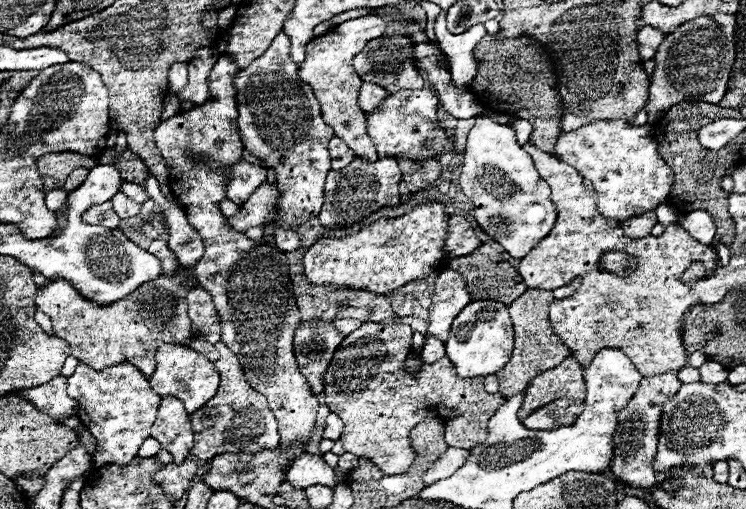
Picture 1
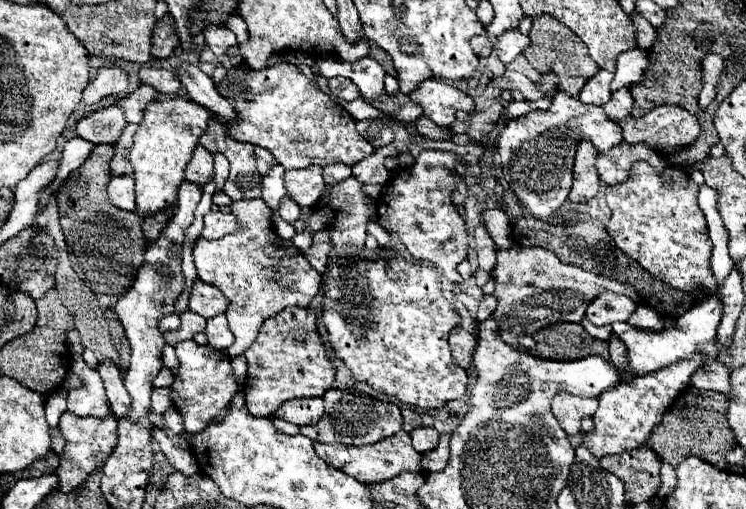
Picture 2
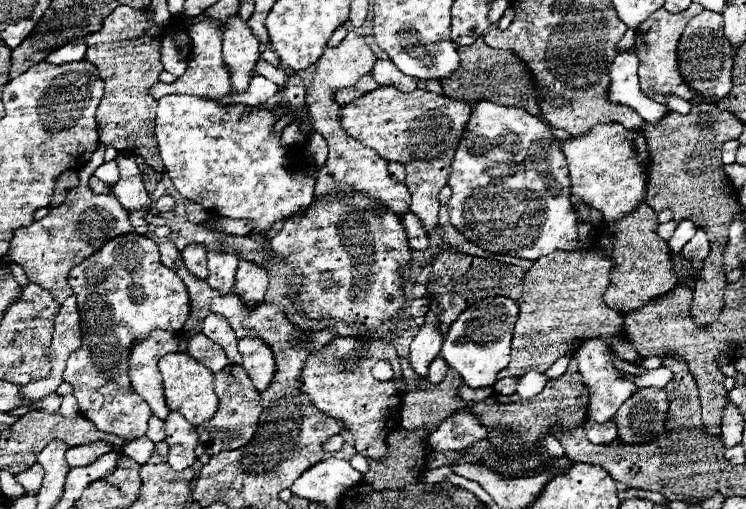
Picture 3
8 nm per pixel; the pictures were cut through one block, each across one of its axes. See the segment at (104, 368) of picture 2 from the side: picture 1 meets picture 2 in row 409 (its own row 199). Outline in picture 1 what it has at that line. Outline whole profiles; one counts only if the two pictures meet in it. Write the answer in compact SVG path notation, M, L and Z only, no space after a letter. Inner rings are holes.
M118 192L114 198L112 198L112 206L114 206L114 212L120 216L120 218L130 218L134 214L140 212L140 204L132 202L126 194Z

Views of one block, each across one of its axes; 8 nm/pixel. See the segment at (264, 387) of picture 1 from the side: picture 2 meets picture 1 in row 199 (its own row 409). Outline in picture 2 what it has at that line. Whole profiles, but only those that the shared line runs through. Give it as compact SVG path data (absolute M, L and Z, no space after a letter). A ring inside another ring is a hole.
M184 340L178 342L174 350L180 360L178 374L172 384L174 408L184 416L184 430L196 434L210 422L210 418L214 418L214 414L220 414L230 404L232 396L238 392L238 384L234 380L230 360L222 358L212 346L200 346L194 340Z

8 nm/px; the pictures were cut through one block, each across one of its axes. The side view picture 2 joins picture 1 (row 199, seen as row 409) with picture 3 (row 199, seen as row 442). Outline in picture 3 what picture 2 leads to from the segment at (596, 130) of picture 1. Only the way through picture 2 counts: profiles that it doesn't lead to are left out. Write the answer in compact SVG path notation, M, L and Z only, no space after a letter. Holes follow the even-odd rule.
M598 124L586 136L572 138L572 142L562 142L562 148L568 160L572 194L600 210L606 222L622 218L626 212L634 210L634 206L646 200L650 158L644 134L640 130L626 130L622 124Z

